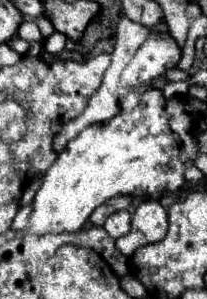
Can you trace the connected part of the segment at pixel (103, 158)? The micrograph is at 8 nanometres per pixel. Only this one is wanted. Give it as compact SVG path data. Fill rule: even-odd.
M149 87L141 93L141 103L127 111L121 109L115 117L85 127L79 137L71 139L67 147L57 155L53 165L45 171L43 185L37 191L33 199L33 213L29 217L29 233L33 235L45 235L45 233L75 233L79 231L89 215L109 201L111 197L119 195L131 195L131 197L149 197L149 199L161 199L161 193L165 191L177 191L185 183L185 169L187 169L187 157L175 139L173 131L169 129L169 115L165 111L165 97L163 91L157 87Z

